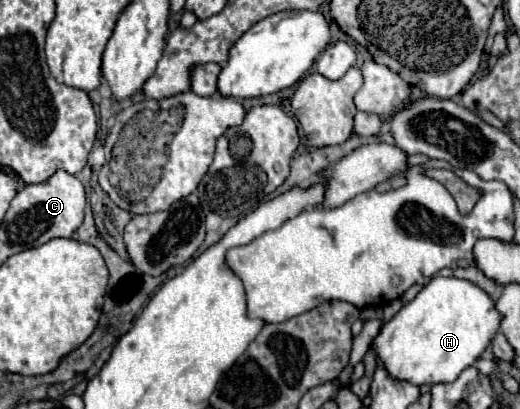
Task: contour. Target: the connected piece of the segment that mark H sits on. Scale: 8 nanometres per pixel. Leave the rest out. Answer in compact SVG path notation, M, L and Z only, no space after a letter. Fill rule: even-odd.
M432 278L418 296L406 304L380 334L372 340L378 364L384 364L392 376L412 380L412 384L452 382L464 368L474 364L492 342L502 322L494 300L474 282L460 278Z

